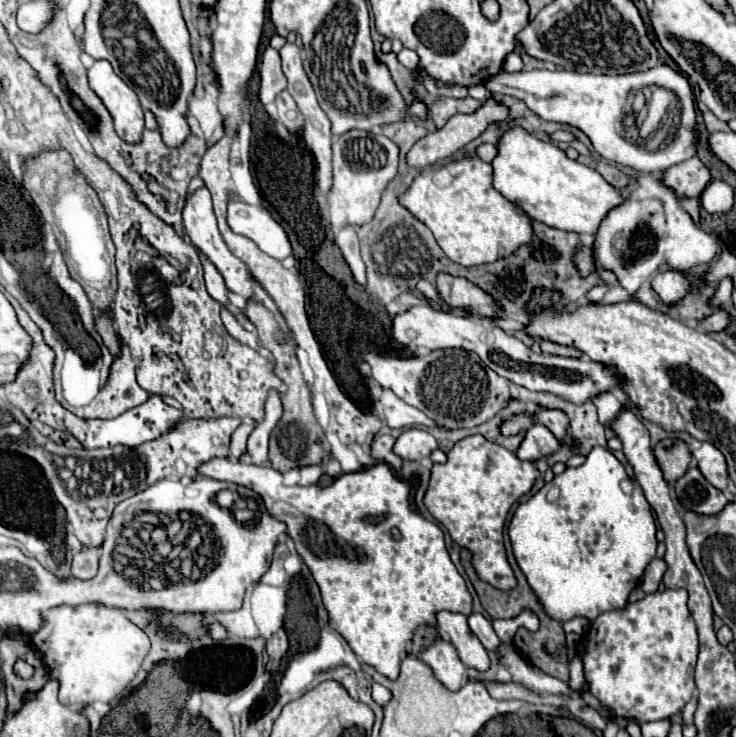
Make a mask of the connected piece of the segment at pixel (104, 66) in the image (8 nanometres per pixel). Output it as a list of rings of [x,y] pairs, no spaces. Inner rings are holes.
[[[108,60],[94,62],[88,70],[88,82],[108,108],[118,136],[126,142],[138,142],[144,132],[144,112],[136,92],[114,74]]]

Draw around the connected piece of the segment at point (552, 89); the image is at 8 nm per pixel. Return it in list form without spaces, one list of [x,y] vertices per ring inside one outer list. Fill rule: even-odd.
[[[658,64],[652,70],[646,72],[636,72],[636,74],[622,74],[622,76],[606,76],[606,74],[588,74],[588,72],[568,72],[568,70],[530,70],[530,72],[506,72],[502,70],[500,74],[488,78],[484,82],[486,90],[492,94],[508,94],[514,98],[520,98],[526,102],[526,106],[536,112],[544,120],[552,122],[562,122],[570,124],[578,130],[582,130],[594,150],[606,158],[614,160],[618,164],[630,166],[642,174],[658,174],[670,166],[676,166],[692,156],[696,156],[700,132],[696,128],[696,104],[692,96],[692,88],[688,84],[688,78],[680,72],[670,68],[668,64]],[[644,86],[664,86],[668,90],[674,90],[676,96],[682,102],[682,122],[676,132],[676,138],[672,144],[664,146],[662,150],[648,152],[640,148],[638,144],[632,144],[624,136],[624,106],[628,102],[628,96],[632,90],[642,90]]]

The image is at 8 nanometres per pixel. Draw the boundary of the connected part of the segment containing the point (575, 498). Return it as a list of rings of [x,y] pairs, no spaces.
[[[592,448],[586,462],[578,468],[566,468],[564,474],[554,476],[550,482],[560,490],[556,502],[546,502],[546,488],[534,494],[528,502],[522,502],[508,526],[508,536],[512,542],[512,552],[528,578],[528,584],[540,598],[546,612],[566,622],[574,616],[584,616],[594,620],[606,610],[618,610],[626,604],[628,594],[640,584],[644,568],[656,554],[656,522],[652,508],[636,484],[632,494],[626,494],[620,482],[626,478],[626,468],[608,448]]]

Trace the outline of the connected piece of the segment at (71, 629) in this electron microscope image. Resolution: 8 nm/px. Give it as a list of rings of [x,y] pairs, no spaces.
[[[96,604],[58,606],[44,612],[44,626],[30,638],[32,648],[46,656],[52,678],[60,682],[60,702],[84,708],[96,700],[112,702],[136,676],[148,648],[148,636],[122,610]]]

